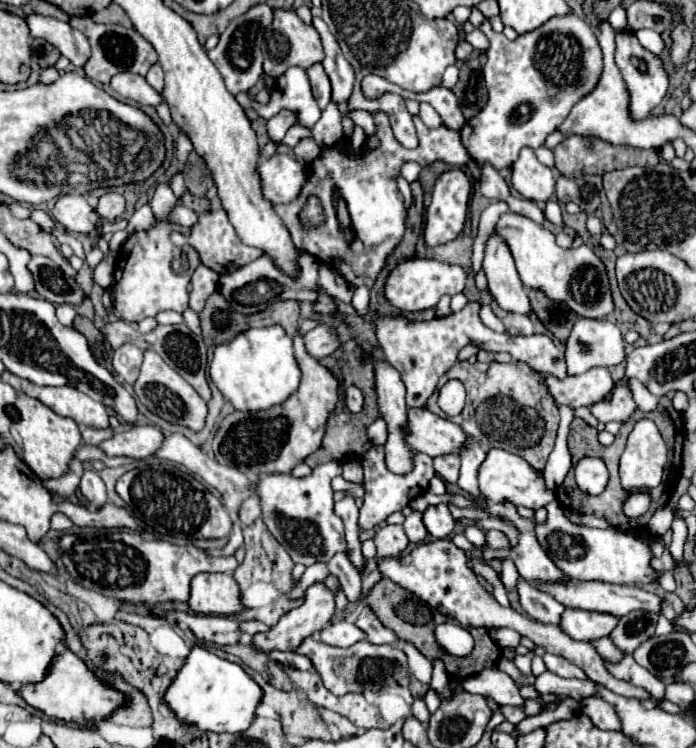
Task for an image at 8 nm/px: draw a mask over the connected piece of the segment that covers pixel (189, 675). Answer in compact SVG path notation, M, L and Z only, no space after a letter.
M193 646L163 698L179 722L195 724L199 730L207 732L245 732L255 718L263 690L239 664L223 660L201 646Z

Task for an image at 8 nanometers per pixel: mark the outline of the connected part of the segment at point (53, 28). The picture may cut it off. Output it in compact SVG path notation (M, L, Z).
M31 14L25 18L27 26L31 30L33 38L43 38L51 42L65 58L71 60L75 66L85 66L85 62L91 56L91 48L83 32L73 30L67 22L55 20L55 18L45 18L39 14Z

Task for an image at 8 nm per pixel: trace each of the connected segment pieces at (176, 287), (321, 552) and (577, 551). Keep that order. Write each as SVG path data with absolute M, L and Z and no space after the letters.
M157 222L153 230L135 232L127 238L115 268L115 304L113 314L125 322L139 322L163 310L185 312L189 308L189 280L199 256L191 246L173 246L167 238L167 224Z
M333 460L313 468L313 474L307 478L295 478L291 474L271 474L259 478L255 494L261 498L263 520L293 562L305 566L311 566L315 562L327 564L337 552L349 554L349 546L343 534L343 522L333 512L331 478L339 474L341 462Z
M557 500L547 504L547 520L543 524L535 524L535 536L539 544L549 550L547 556L555 562L555 566L573 580L597 580L607 584L647 584L659 578L659 572L649 566L649 560L653 556L645 540L637 538L635 534L619 534L615 528L597 530L571 524L557 506Z

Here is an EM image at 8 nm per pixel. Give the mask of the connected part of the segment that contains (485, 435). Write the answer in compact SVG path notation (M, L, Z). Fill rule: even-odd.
M457 362L451 370L447 370L439 378L437 389L439 390L451 378L461 380L467 390L467 404L463 412L459 416L447 416L438 406L438 393L433 393L427 401L425 407L428 410L461 426L463 432L467 432L487 448L509 450L517 456L523 456L533 468L537 470L545 468L547 456L551 454L555 444L555 434L559 426L559 408L555 400L549 396L543 376L527 368L527 364L519 362L511 364Z

